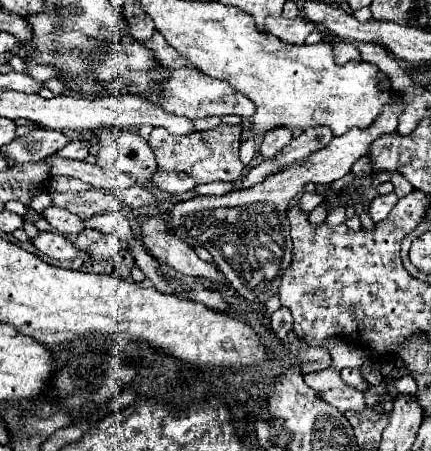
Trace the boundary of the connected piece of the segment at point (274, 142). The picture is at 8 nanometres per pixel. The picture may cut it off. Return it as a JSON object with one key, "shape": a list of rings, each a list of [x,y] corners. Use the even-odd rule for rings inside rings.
{"shape":[[[286,129],[266,133],[262,139],[262,145],[260,145],[260,157],[264,161],[272,161],[290,141],[292,141],[292,133]]]}

